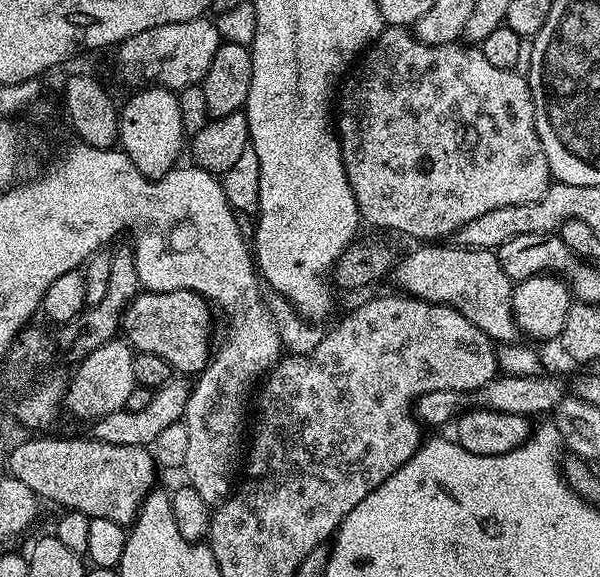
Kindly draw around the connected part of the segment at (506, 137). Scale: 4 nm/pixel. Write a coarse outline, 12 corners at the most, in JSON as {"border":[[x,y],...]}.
{"border":[[387,26],[337,98],[360,215],[541,200],[528,79]]}

